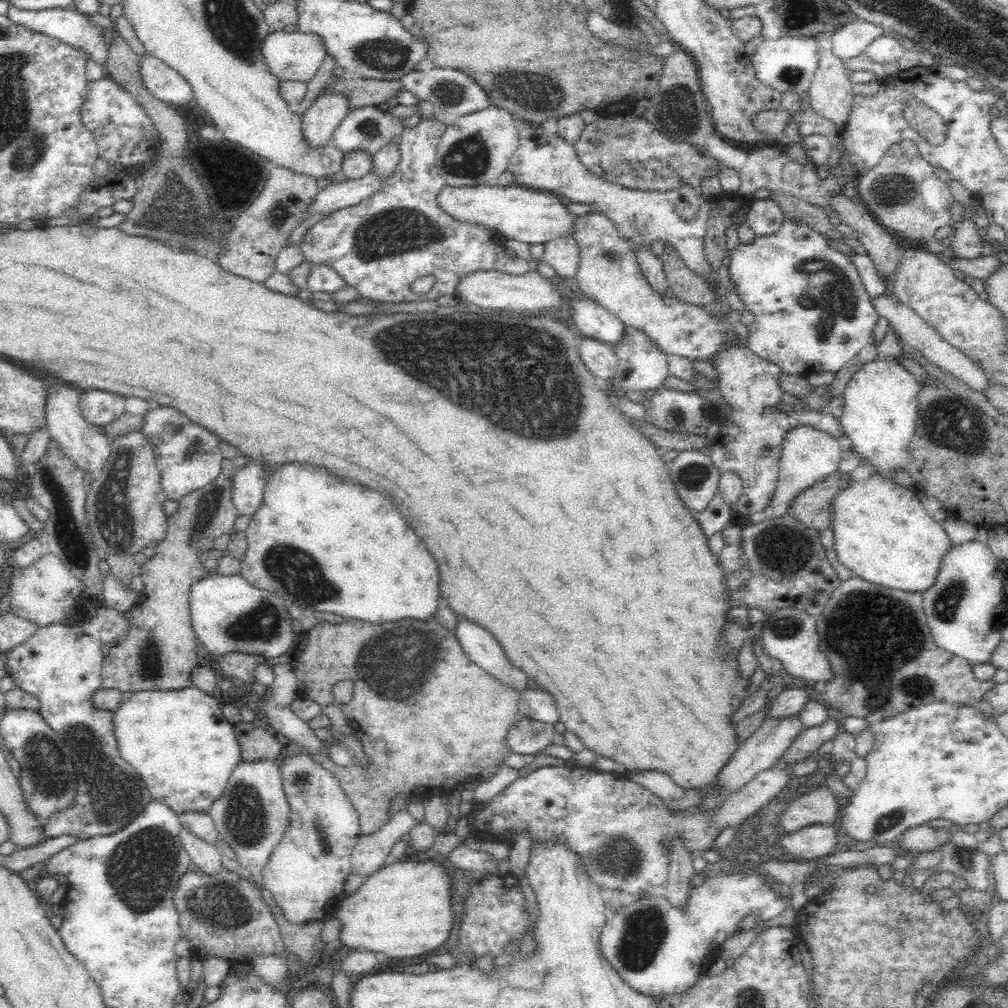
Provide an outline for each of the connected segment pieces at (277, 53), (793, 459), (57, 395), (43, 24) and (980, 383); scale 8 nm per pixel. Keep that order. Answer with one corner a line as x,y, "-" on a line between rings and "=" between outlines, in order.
287,28
282,31
271,32
264,41
263,51
270,70
285,80
303,80
309,82
327,55
324,37
317,32
304,32
299,28
=
800,425
788,432
783,440
783,453
779,462
779,479
774,496
765,508
767,518
781,517
790,513
793,502
812,485
840,470
842,447
834,437
809,425
=
46,378
43,381
47,388
50,388
45,409
48,410
47,430
51,441
55,442
76,469
82,471
83,474
92,472
95,477
104,468
112,452
112,439
108,438
104,426
88,423
79,405
80,399
76,389
68,388
60,382
56,384
52,378
=
13,4
9,5
7,15
14,22
21,22
30,30
55,38
62,43
79,50
82,54
92,59
96,65
100,65
102,71
107,72
109,62
109,48
111,47
110,32
101,24
98,24
91,15
80,12
75,6
64,8
44,8
44,10
20,10
=
892,295
877,298
874,300
874,304
876,305
878,314
883,315
896,327
903,344
908,350
920,352
928,362
944,370
948,376
958,378
960,382
964,382
974,392
980,392
980,394
984,395
987,393
990,382
986,373
961,350
948,344
948,341
943,339
933,326
930,326
921,316
918,316
915,310
912,310
912,308
906,306
904,303
900,303

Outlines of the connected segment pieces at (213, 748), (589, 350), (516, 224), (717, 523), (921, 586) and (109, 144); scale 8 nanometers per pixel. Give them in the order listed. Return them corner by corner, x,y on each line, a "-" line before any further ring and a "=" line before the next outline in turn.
194,686
181,690
172,691
141,691
127,695
122,704
115,710
114,724
118,747
122,754
122,759
128,761
137,770
141,779
146,783
148,792
152,799
165,802
178,816
184,813
204,813
209,814
214,802
219,801
227,789
227,784
231,774
238,766
242,766
242,743
239,739
238,731
234,722
230,722
223,713
223,705
218,702
214,694
206,693
=
586,336
584,340
580,340
579,355
588,370
600,378
610,378
619,359
613,345
=
496,184
492,186
478,185
477,187
446,185
440,191
440,205
452,217
481,222
495,231
501,239
518,240
518,242
526,242
530,245
544,244
545,242
555,241
557,238
575,236
575,226
580,217
568,210
568,205
571,203
572,201
568,198
560,197
552,192
531,189
518,184
510,184
505,187
=
718,491
712,494
706,508
696,513
696,517
708,537
730,525
729,521
733,515
735,515
735,511
732,504
724,503
724,498
=
872,475
863,481
854,481
848,490
835,500
831,526
836,535
835,549
842,564
851,568
856,577
890,589
924,594
934,586
943,560
953,544
943,523
936,522
924,508
913,490
894,483
882,475
=
108,76
88,83
81,108
81,119
84,126
92,132
98,157
107,161
110,166
115,163
127,166
146,162
158,154
160,131
154,126
153,120
127,90
114,83

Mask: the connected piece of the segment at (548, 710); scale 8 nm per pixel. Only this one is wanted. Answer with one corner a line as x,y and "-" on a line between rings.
540,689
526,690
520,694
519,709
526,717
552,725
560,721
560,713
550,694

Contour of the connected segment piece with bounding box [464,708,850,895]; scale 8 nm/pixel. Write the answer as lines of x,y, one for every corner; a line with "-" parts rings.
838,708
839,712
834,713
833,717
828,717
822,724
818,724
816,726
805,728
804,732
797,736
792,742
792,745
782,754
782,757
770,768
766,768
766,770
762,770
758,772
758,774
754,775
754,778
750,778
746,784
742,784
738,790
734,790
734,792
730,792
724,800
718,804
718,806
714,806
714,808
705,808
701,805
691,808
685,808
685,810
672,810
668,803
660,798
655,792
648,790
643,784
636,782
635,780
630,779
623,771
621,772
602,772
594,767
580,767
574,764
566,763
565,766
544,766
543,768
537,768
534,770
526,769
523,773
520,774
519,777
516,778
513,782
510,782
504,790
500,790
498,794
492,796
489,800
485,802
475,802
475,805
470,805
465,807
465,813
470,818
468,821
468,833
465,838
473,837
475,840
481,840
482,842
501,842
504,844
512,844
518,837
522,835
526,835
530,841
532,841
532,850
536,847
555,847
556,845
560,845
564,847
564,849
568,849
570,853
576,855
576,859
578,859
578,867
584,871
584,875
588,876
588,881
594,882
594,884
598,885
598,887
609,888
612,890
619,890
622,894
639,894
644,895
645,893
649,893
649,891
653,888
654,885
660,885
666,882
667,880
667,872
672,862
674,849
678,845
682,845
684,850
690,853
690,856
698,856
704,850
714,849
714,844
716,837
722,832
722,830
726,830
728,826
732,826
732,828
738,826
742,821
746,820
752,814
756,814
766,802
772,800
775,796
778,796
788,784
790,784
790,780
795,776
793,774
793,768
796,767
796,764
800,764
800,762
804,762
804,760
812,757
816,752
819,752
820,748
822,748
822,744
824,742
828,742
829,740
834,740
840,728
842,728
843,720
850,714
847,713
845,708

